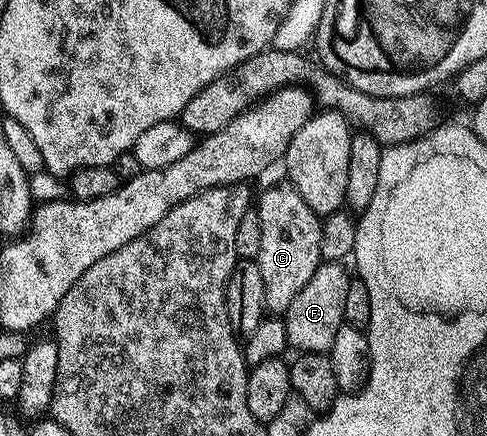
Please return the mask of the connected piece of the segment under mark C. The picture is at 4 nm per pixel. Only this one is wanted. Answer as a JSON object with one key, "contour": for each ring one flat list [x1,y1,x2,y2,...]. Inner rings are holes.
{"contour":[[289,181,281,182,256,199,260,221,260,253,256,262,262,282,262,305,274,317,281,316,288,305,292,305,292,297,296,297,296,293,308,285,322,259,318,249,322,219,308,209,304,197,296,193]]}

